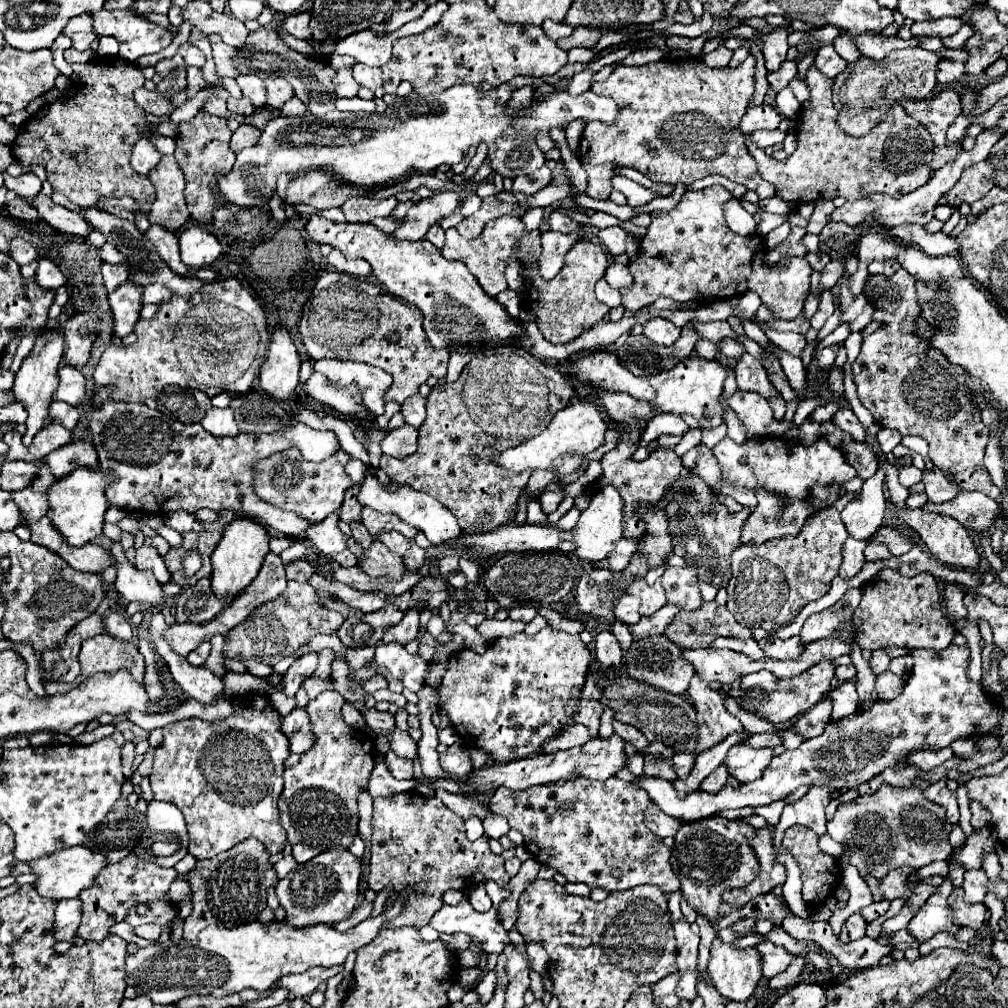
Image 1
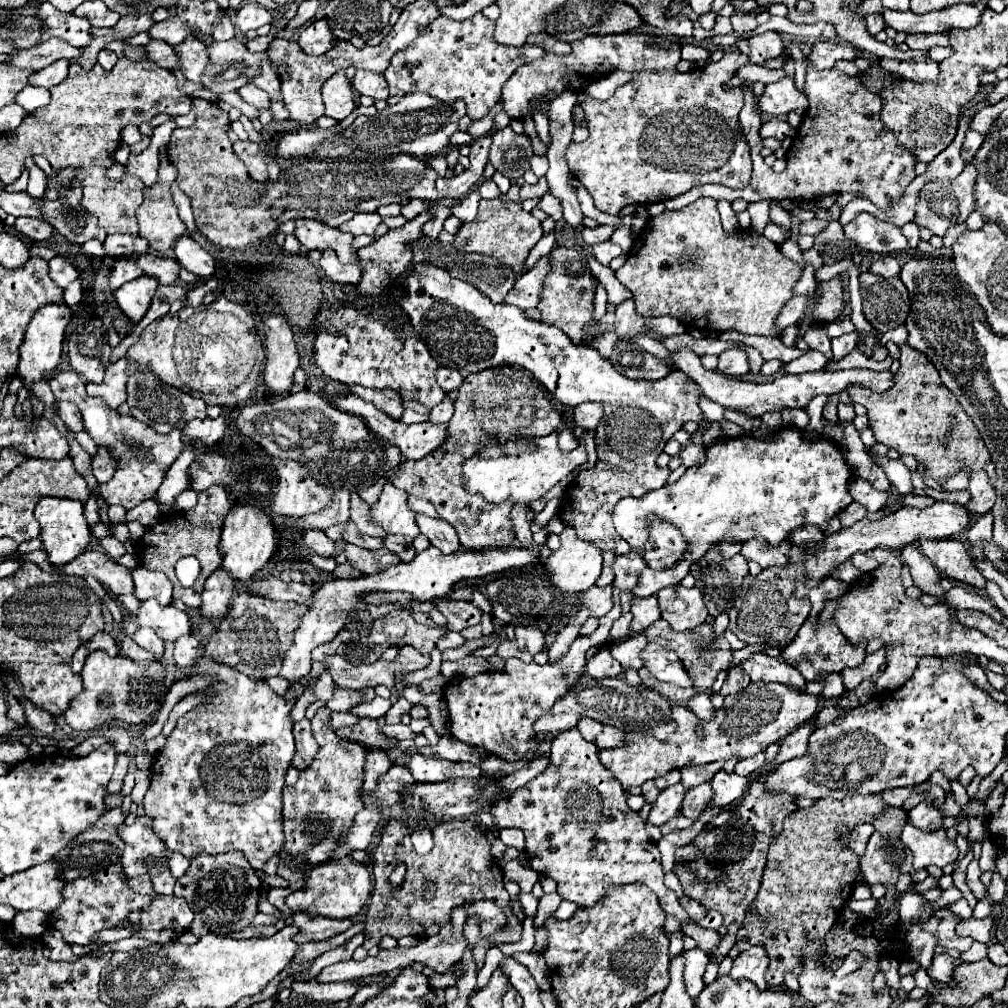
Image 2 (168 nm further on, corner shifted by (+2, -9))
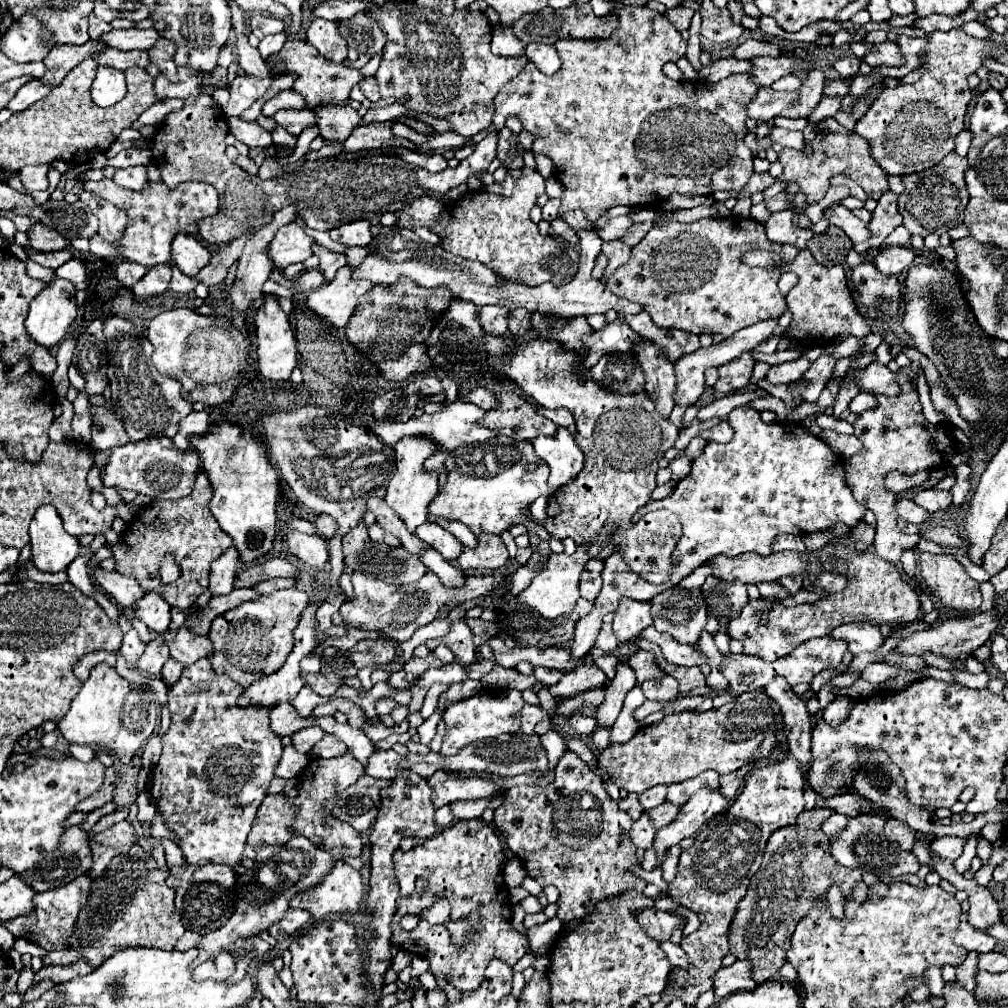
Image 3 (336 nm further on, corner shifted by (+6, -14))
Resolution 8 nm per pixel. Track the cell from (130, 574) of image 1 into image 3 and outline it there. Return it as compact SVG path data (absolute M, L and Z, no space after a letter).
M179 633L177 641L173 641L169 649L171 649L171 657L177 659L177 663L191 665L197 659L209 657L213 651L213 643L209 643L209 637L197 637L195 641L189 641L187 635Z

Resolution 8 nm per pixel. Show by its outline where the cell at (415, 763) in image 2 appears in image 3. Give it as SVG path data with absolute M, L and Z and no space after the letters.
M445 771L429 777L429 785L433 787L433 803L437 803L437 809L457 799L491 799L497 791L505 793L503 787L491 783L489 779L481 779L477 775L461 779Z

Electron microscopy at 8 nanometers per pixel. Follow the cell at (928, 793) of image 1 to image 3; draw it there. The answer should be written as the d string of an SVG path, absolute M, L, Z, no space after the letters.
M889 819L889 821L885 823L885 835L887 835L889 839L897 841L899 847L905 849L905 851L911 851L913 843L915 843L915 831L913 831L907 823L897 821L897 819Z

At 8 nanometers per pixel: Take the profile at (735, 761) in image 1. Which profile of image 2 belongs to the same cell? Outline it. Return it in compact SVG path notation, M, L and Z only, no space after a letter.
M719 770L713 776L713 800L709 802L711 806L731 806L739 798L747 794L747 788L753 782L753 776L739 776L735 772L727 774L725 770Z

